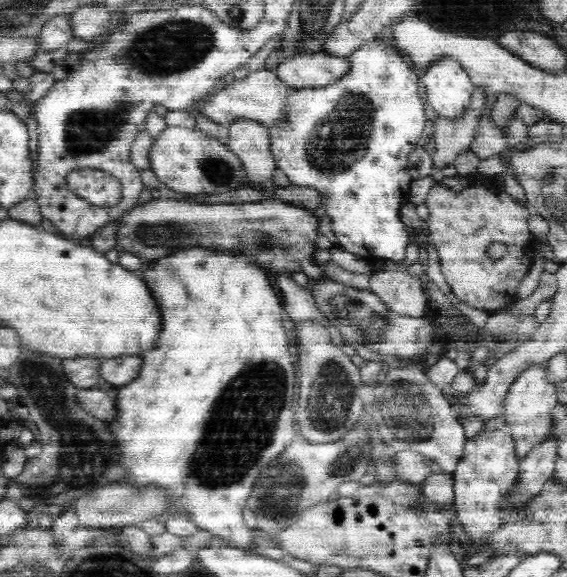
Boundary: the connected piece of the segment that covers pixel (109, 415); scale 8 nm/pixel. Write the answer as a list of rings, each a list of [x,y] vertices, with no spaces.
[[[103,385],[87,389],[79,388],[77,401],[87,413],[103,422],[110,423],[118,416],[116,398],[109,397]]]

